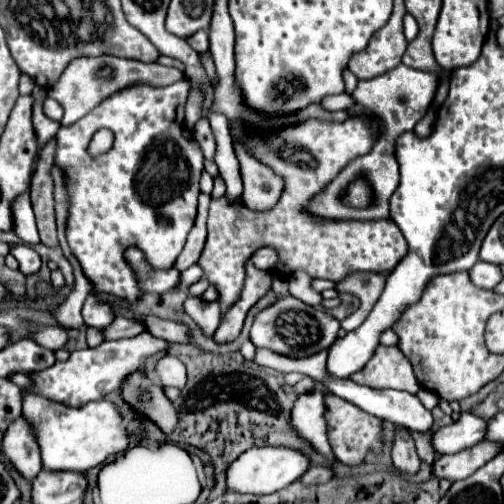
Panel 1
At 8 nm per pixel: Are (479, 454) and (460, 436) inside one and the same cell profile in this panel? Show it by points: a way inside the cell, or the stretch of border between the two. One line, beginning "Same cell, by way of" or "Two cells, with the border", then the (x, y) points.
Two cells, with the border (442, 455), (449, 455), (463, 451), (468, 447), (473, 447), (474, 445), (477, 445), (478, 443), (480, 443), (480, 441), (483, 440)

